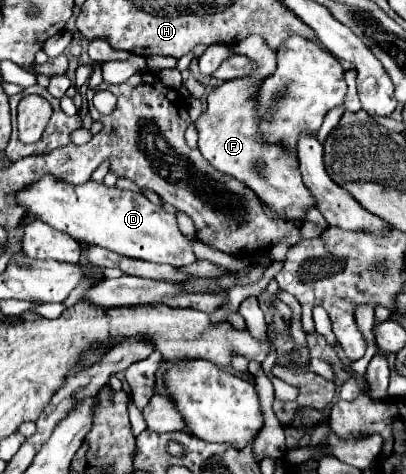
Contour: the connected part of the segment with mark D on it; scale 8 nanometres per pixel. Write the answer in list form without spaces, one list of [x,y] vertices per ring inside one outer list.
[[[43,176],[35,184],[17,192],[17,200],[27,208],[27,214],[37,216],[41,222],[47,222],[75,240],[103,246],[129,258],[171,264],[175,268],[195,262],[193,238],[181,234],[175,214],[151,204],[141,192],[119,190],[117,186],[105,186],[93,180],[81,186],[69,186],[57,178]]]

